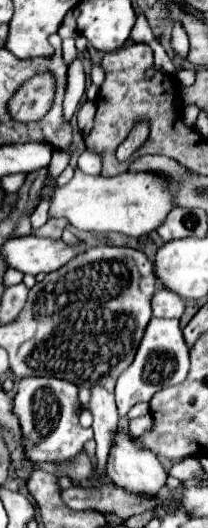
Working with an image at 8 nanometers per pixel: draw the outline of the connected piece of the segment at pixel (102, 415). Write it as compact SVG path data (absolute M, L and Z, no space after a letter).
M100 385L90 387L88 411L94 417L92 429L94 429L94 441L98 443L98 449L96 449L98 469L94 471L94 479L98 479L98 477L104 475L106 459L108 459L108 453L110 453L110 447L112 447L112 437L114 437L114 431L118 427L120 417L118 417L118 411L116 411L114 395L108 393Z

